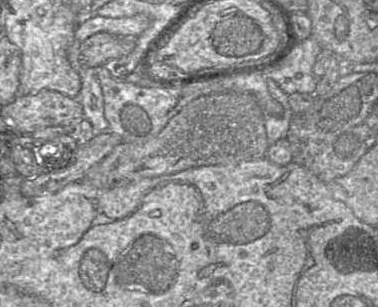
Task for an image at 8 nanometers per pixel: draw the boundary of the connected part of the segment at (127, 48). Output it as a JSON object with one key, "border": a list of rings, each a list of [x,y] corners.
{"border":[[[107,32],[96,33],[81,43],[81,62],[91,68],[102,67],[112,59],[130,54],[136,43],[136,36],[117,36]]]}

